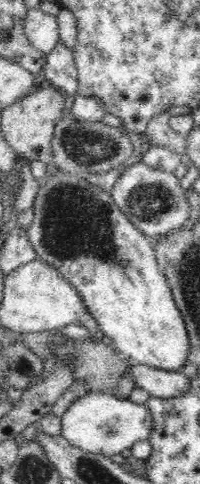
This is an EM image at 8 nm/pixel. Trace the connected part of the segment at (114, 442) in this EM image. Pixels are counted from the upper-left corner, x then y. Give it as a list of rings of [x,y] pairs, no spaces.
[[[88,392],[84,396],[76,395],[72,407],[61,417],[61,435],[80,449],[118,459],[124,449],[130,449],[142,439],[149,441],[152,438],[153,431],[157,429],[153,416],[154,413],[144,404]]]

